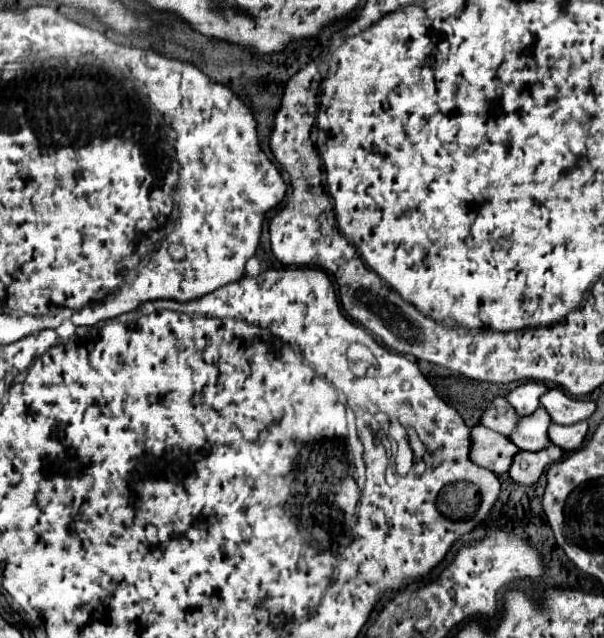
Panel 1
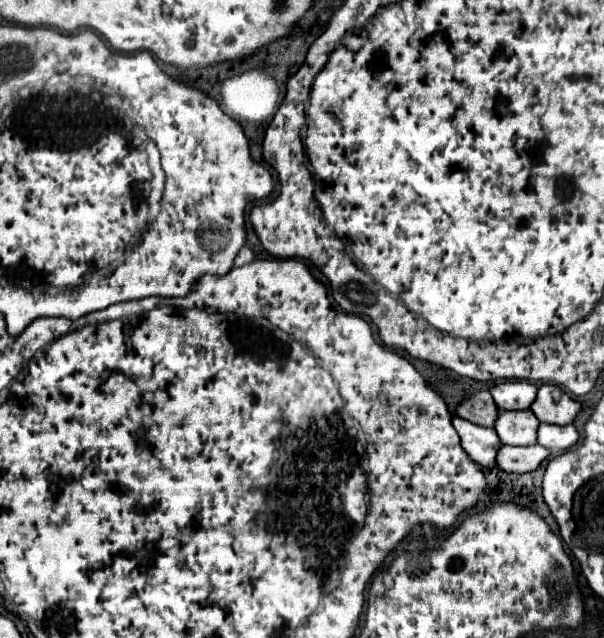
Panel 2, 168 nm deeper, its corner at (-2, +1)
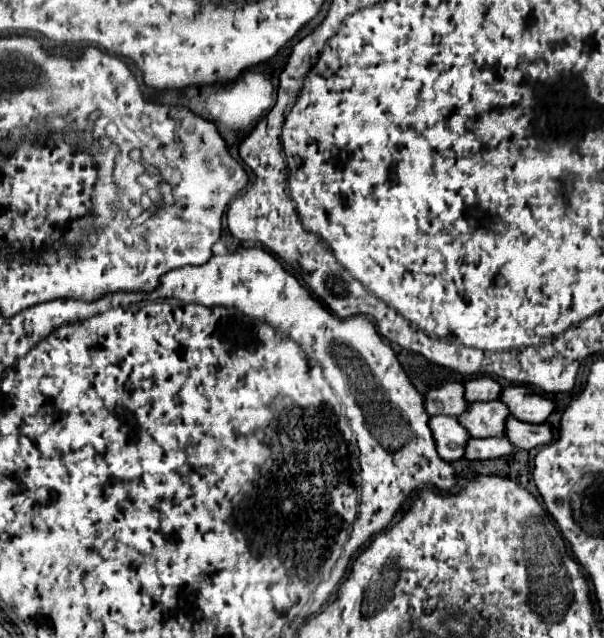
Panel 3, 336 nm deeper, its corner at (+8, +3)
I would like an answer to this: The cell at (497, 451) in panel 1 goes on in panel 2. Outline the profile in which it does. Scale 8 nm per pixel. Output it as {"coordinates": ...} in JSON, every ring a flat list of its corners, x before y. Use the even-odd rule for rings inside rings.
{"coordinates":[[454,417,452,423,462,439,462,449,480,467,496,467,496,453,502,447,502,443,498,441,498,433,494,433,494,429,478,427,460,417]]}

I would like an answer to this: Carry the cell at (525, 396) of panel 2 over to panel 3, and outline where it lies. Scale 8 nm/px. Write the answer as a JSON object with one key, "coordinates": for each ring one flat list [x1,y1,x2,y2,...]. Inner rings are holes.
{"coordinates":[[476,377,470,381,464,381,464,397,468,403,472,401,494,401,500,397,502,385,492,377]]}

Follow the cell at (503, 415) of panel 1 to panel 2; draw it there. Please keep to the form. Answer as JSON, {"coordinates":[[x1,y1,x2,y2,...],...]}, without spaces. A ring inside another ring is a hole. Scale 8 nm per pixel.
{"coordinates":[[478,391,476,395,468,397,466,401,462,401,462,405,456,411,458,417,462,417,470,423,482,425,482,427,494,427,498,413,500,413,500,409,498,409,498,405,494,405,494,399,490,397,488,391]]}

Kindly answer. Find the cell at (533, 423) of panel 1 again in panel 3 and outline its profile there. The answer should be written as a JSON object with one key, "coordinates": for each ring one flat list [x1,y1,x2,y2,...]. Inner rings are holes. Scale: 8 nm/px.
{"coordinates":[[500,401,486,403,470,403,468,411,458,417,460,425,464,425,470,437,504,437,504,421,508,417,508,407]]}

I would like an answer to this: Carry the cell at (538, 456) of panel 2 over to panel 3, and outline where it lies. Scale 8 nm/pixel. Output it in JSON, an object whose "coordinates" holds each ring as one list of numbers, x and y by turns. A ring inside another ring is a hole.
{"coordinates":[[488,437,488,439,468,439,464,457,470,461,476,459,496,459,510,455,514,447,508,443,506,437]]}

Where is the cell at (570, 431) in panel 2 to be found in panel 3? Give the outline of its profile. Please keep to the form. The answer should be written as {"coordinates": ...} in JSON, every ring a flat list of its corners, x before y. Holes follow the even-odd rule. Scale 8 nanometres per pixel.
{"coordinates":[[510,415,506,423,506,439,516,449,534,449,548,445,552,441,552,429,548,423,540,423,540,425,524,423]]}

